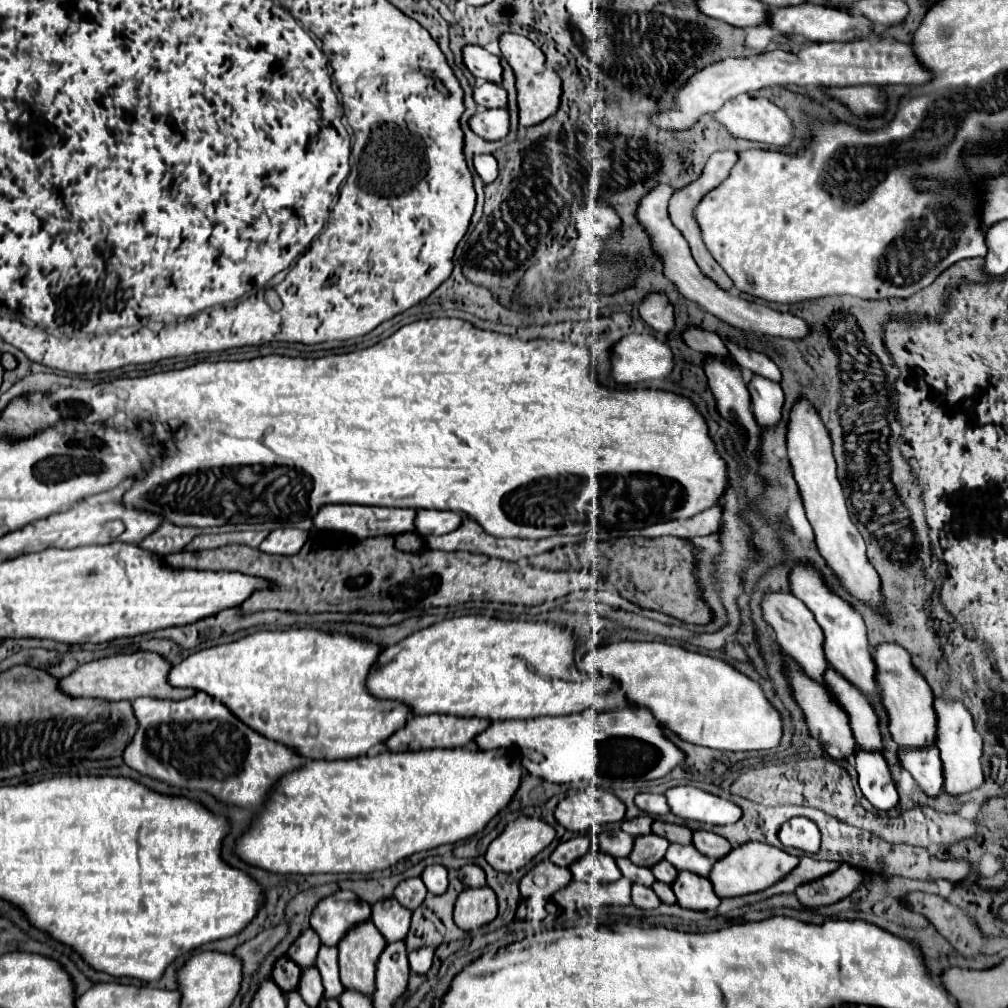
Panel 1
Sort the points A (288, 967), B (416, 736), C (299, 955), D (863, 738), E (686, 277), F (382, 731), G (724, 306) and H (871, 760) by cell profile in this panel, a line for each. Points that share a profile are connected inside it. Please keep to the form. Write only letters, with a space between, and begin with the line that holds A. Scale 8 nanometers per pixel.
A
B
C
D
E G
F
H

